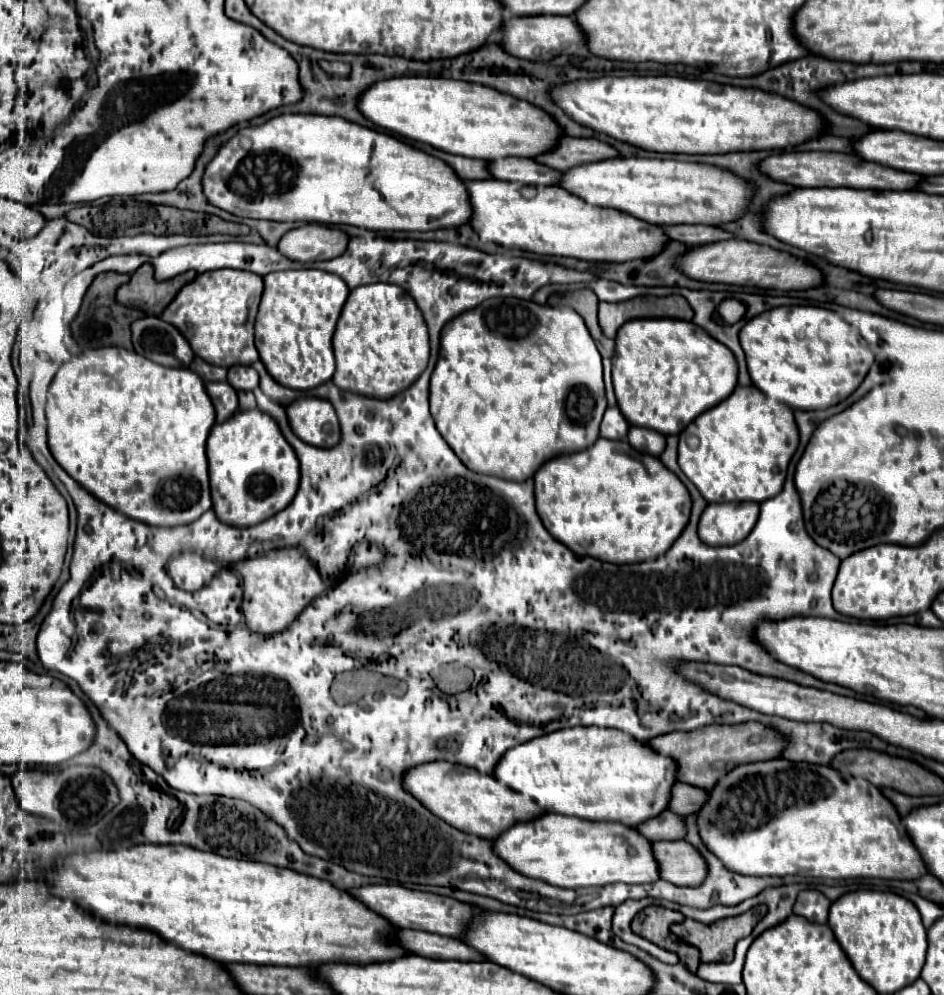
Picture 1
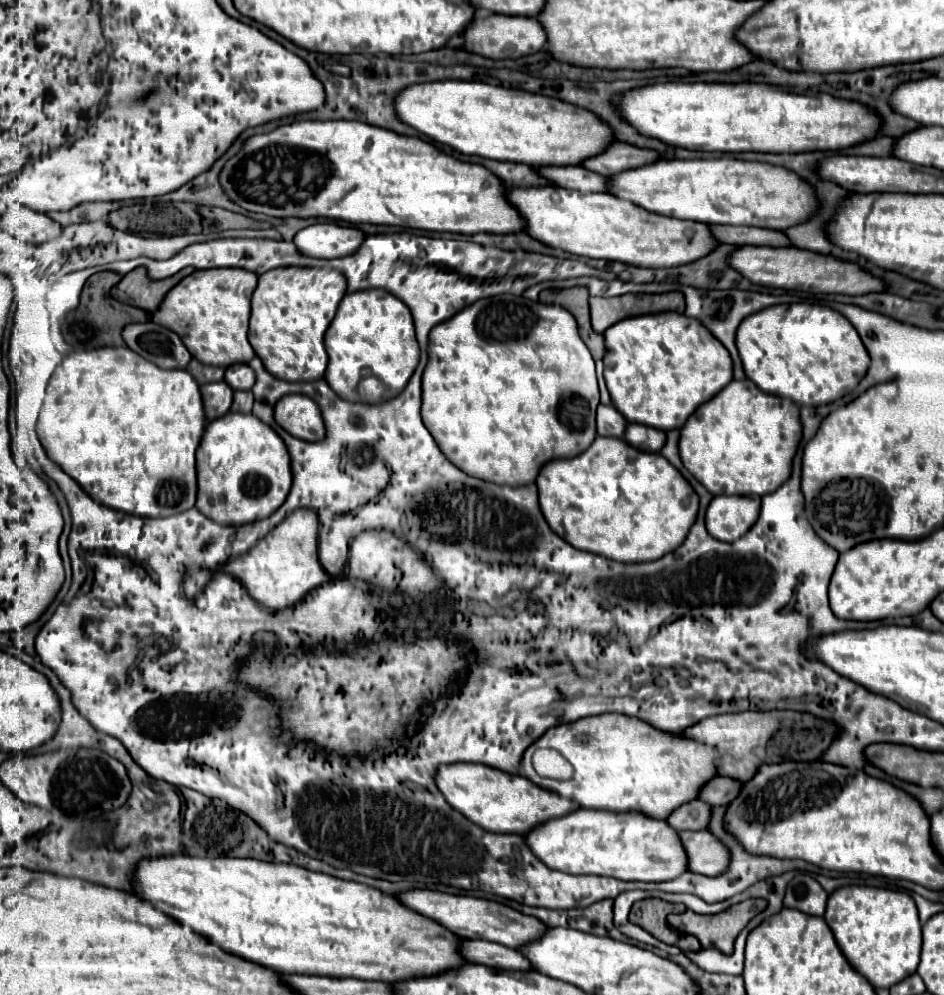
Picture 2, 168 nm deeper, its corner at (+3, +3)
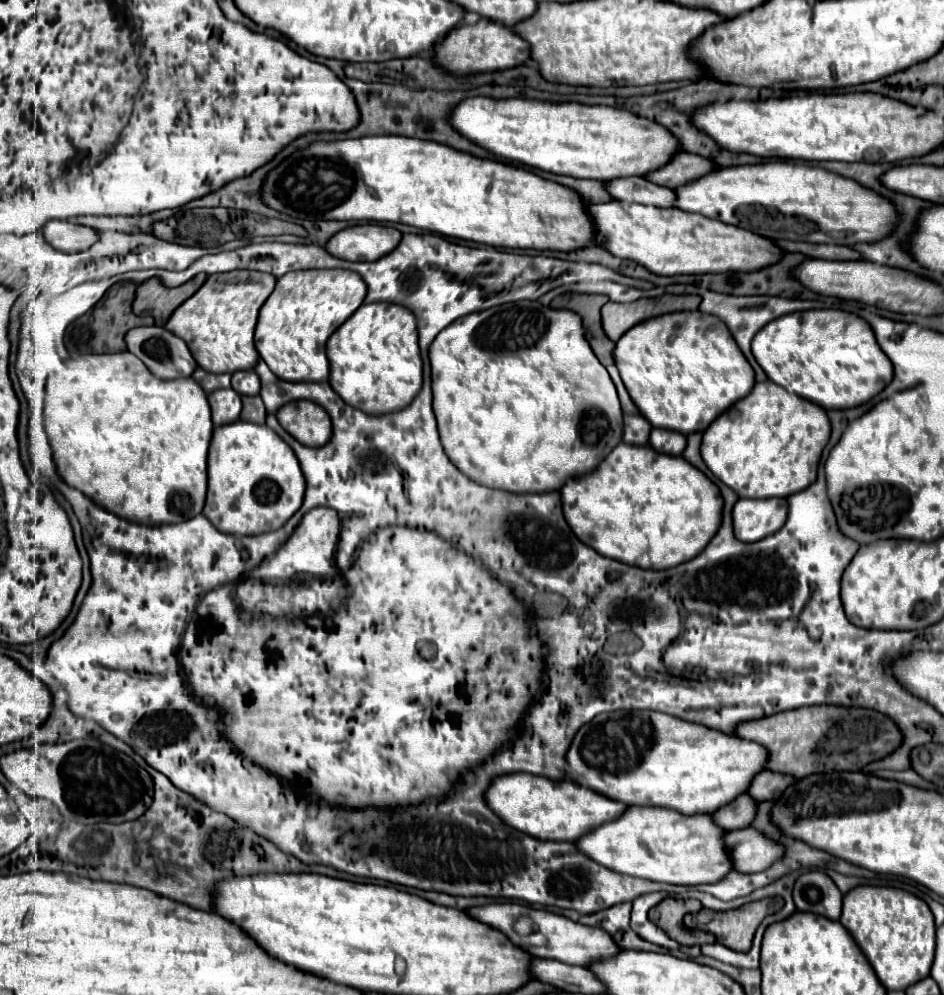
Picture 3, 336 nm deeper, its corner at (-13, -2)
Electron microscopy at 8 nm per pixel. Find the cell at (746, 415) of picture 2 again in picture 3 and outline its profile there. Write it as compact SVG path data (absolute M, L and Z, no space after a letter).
M764 381L756 383L750 395L734 403L704 431L702 459L740 497L790 497L816 481L818 461L830 431L826 409Z

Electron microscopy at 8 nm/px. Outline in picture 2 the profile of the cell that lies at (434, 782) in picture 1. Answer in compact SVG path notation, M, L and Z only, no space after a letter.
M442 764L434 774L434 784L454 810L490 832L526 834L526 830L538 822L560 818L576 810L576 802L570 798L552 794L544 788L532 786L532 782L524 782L524 778L516 774L506 774L484 764Z

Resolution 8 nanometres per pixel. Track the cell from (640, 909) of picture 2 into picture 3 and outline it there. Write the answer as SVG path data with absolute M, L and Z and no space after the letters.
M666 897L662 899L656 907L650 909L650 919L658 927L666 931L668 937L678 941L680 945L704 945L704 943L714 943L716 937L704 931L688 931L684 927L684 915L686 913L696 913L700 911L702 905L696 899L672 899Z

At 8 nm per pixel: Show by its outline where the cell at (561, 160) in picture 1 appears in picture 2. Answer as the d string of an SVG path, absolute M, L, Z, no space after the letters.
M614 140L604 148L604 152L586 158L580 166L596 174L608 176L616 174L616 170L628 170L628 166L642 166L642 162L654 162L656 158L658 152L654 150L642 150L632 144Z

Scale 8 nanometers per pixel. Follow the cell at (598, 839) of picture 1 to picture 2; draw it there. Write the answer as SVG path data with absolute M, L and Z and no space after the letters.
M574 810L562 818L552 818L524 834L532 854L552 870L566 874L612 876L618 880L666 882L686 872L684 848L676 830L664 820L644 818L644 814L608 814L606 810Z

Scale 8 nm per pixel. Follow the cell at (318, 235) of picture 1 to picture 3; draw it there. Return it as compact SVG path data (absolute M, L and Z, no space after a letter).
M354 225L336 233L326 249L334 257L346 261L376 261L394 251L402 239L402 233L384 225Z

